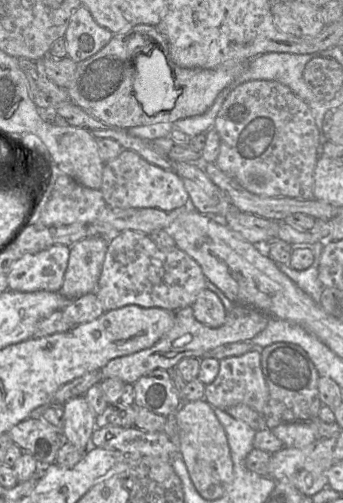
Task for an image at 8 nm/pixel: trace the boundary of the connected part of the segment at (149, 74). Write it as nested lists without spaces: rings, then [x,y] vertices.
[[[159,47],[135,59],[134,95],[144,112],[153,116],[173,107],[178,90],[167,59]]]

